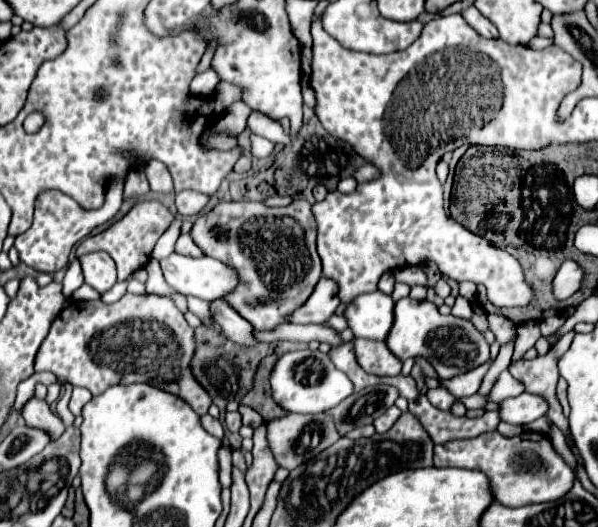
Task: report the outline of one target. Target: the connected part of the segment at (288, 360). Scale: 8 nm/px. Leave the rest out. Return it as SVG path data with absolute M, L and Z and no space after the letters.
M289 351L283 353L275 369L269 377L271 383L271 397L275 403L291 413L323 413L339 405L345 397L353 393L353 383L345 373L341 373L331 359L321 351Z

